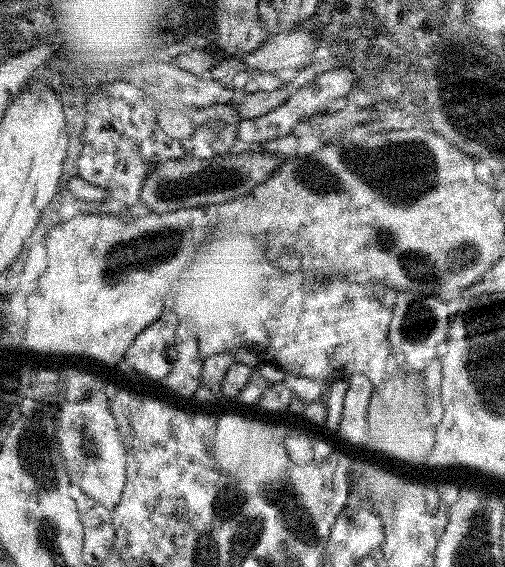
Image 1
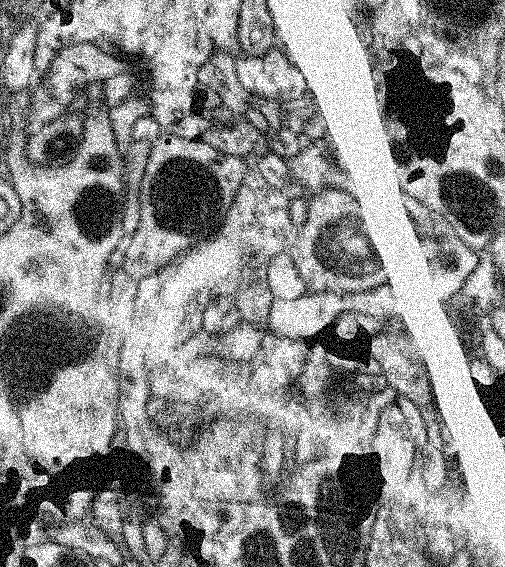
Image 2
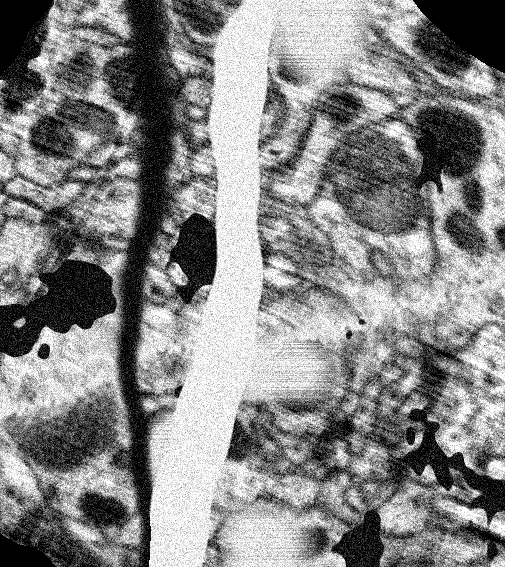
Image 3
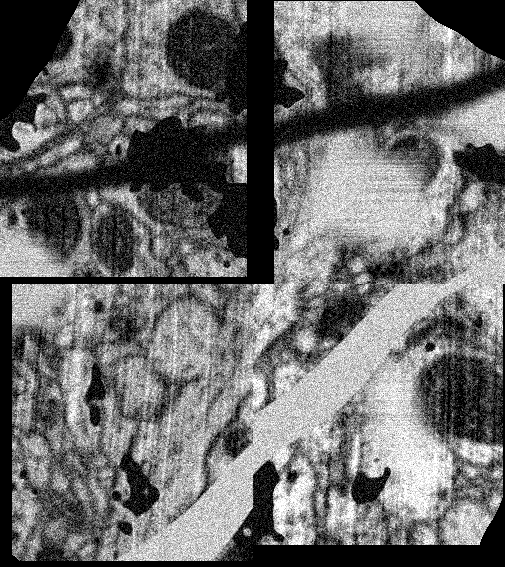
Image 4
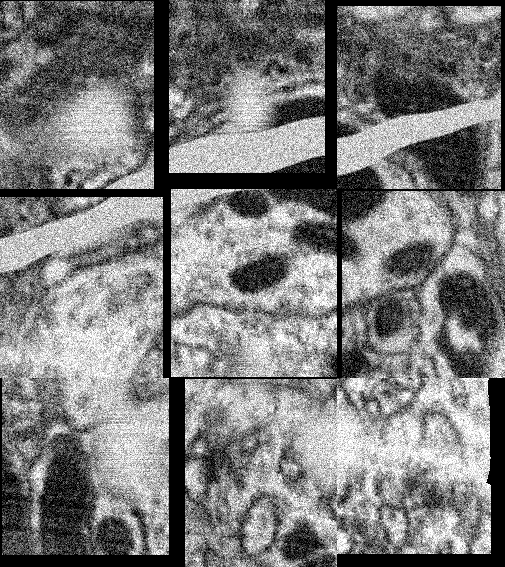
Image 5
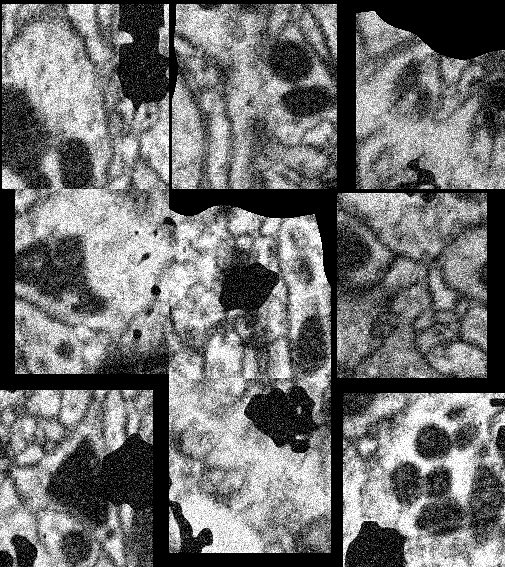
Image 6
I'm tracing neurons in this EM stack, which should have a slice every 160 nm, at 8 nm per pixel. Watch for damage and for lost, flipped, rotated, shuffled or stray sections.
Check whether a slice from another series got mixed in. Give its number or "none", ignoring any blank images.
4

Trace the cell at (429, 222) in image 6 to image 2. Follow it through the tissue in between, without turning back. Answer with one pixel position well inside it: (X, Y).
(347, 248)

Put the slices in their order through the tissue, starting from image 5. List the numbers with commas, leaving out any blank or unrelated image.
5, 1, 6, 2, 3

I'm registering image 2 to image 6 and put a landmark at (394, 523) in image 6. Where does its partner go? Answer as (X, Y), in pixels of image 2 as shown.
(245, 522)

